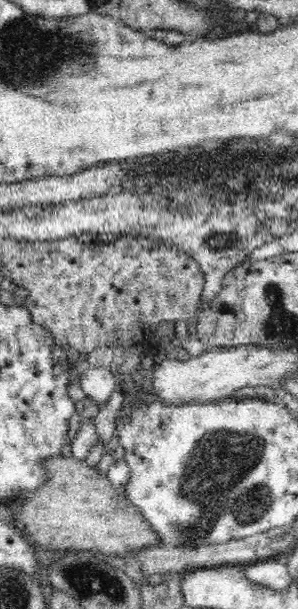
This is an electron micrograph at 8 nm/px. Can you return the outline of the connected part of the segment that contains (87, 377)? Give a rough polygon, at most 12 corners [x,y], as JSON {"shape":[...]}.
{"shape":[[111,366],[80,372],[86,398],[105,404],[118,381]]}

